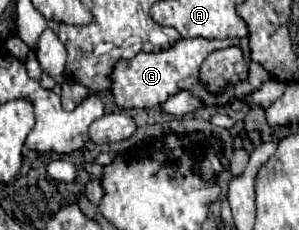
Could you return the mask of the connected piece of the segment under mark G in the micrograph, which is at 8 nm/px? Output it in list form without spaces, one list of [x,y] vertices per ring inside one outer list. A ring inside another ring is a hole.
[[[180,38],[172,48],[156,52],[156,54],[146,54],[140,52],[138,56],[130,60],[120,60],[116,62],[114,70],[110,72],[110,92],[114,96],[114,102],[118,108],[152,108],[158,104],[164,104],[172,94],[176,94],[180,88],[186,88],[194,92],[198,98],[202,98],[210,106],[226,106],[230,104],[232,98],[240,98],[262,86],[266,80],[270,80],[270,74],[256,62],[250,60],[250,50],[248,50],[248,38],[226,38],[226,40],[206,40],[206,38]],[[228,46],[238,46],[244,52],[244,60],[248,62],[248,78],[236,84],[228,84],[222,88],[220,96],[214,98],[206,92],[206,86],[200,86],[200,66],[206,60],[206,56],[214,50],[222,50]]]

